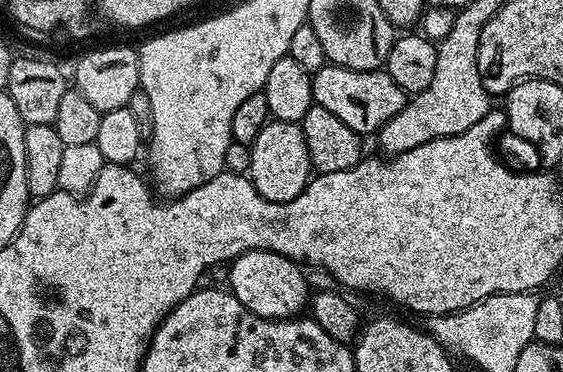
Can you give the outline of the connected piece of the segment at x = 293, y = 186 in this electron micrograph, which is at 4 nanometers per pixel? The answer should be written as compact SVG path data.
M272 119L257 134L257 138L249 145L251 149L251 185L269 202L289 202L297 198L307 188L307 181L313 175L309 162L309 150L305 146L305 134L299 124Z

